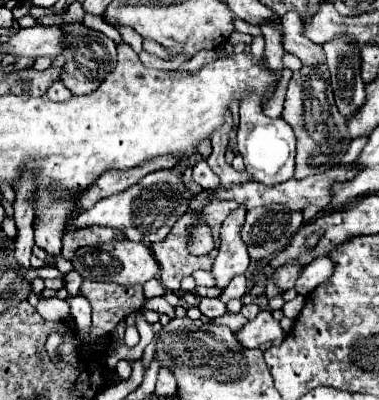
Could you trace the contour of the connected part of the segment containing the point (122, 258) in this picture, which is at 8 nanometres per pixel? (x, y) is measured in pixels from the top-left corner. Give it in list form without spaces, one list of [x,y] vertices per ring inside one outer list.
[[[113,239],[113,243],[99,243],[97,247],[79,247],[71,263],[83,279],[113,281],[119,285],[143,285],[159,273],[159,265],[153,259],[149,247],[145,247],[143,243],[135,243],[131,239]]]

